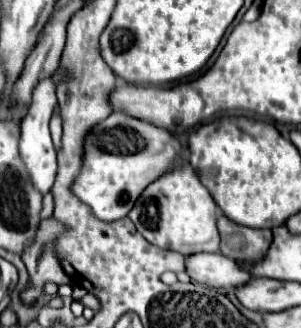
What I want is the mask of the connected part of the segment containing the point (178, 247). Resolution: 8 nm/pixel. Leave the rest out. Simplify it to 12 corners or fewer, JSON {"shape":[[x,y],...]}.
{"shape":[[178,165],[128,213],[156,247],[216,253],[216,203]]}

